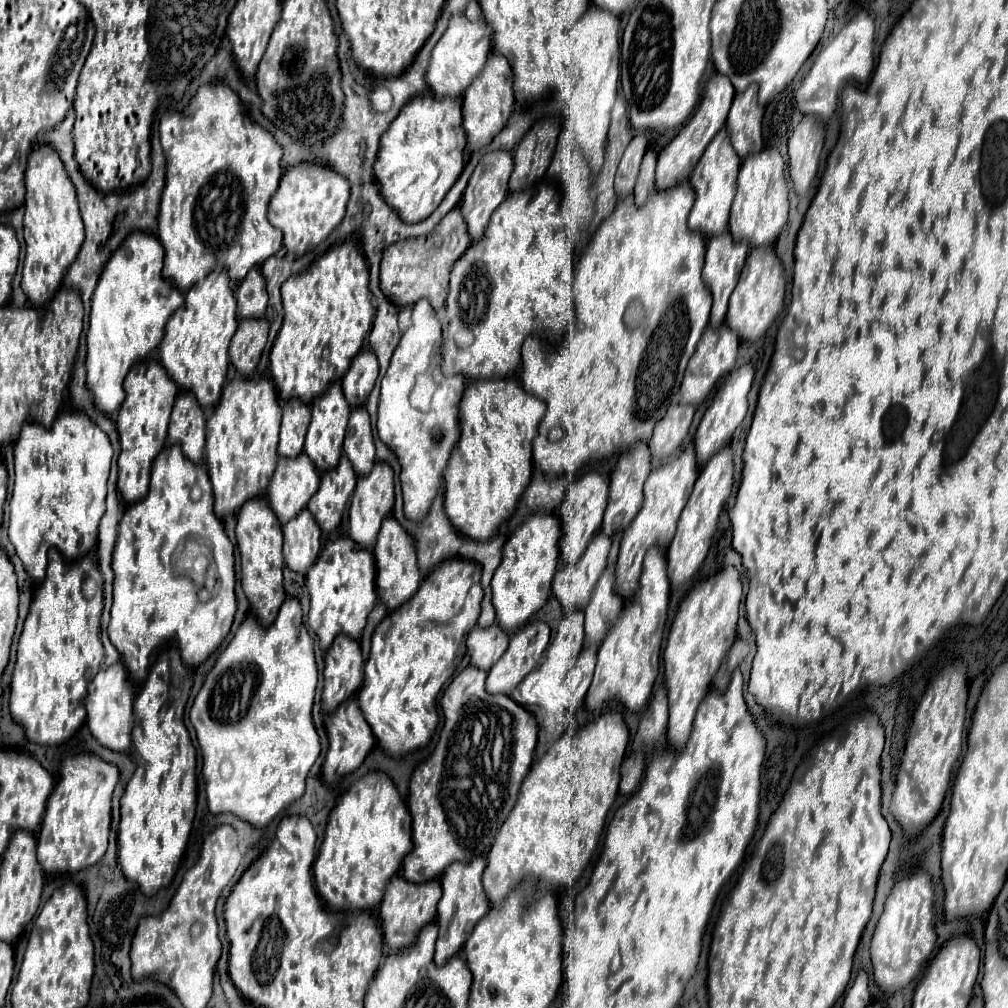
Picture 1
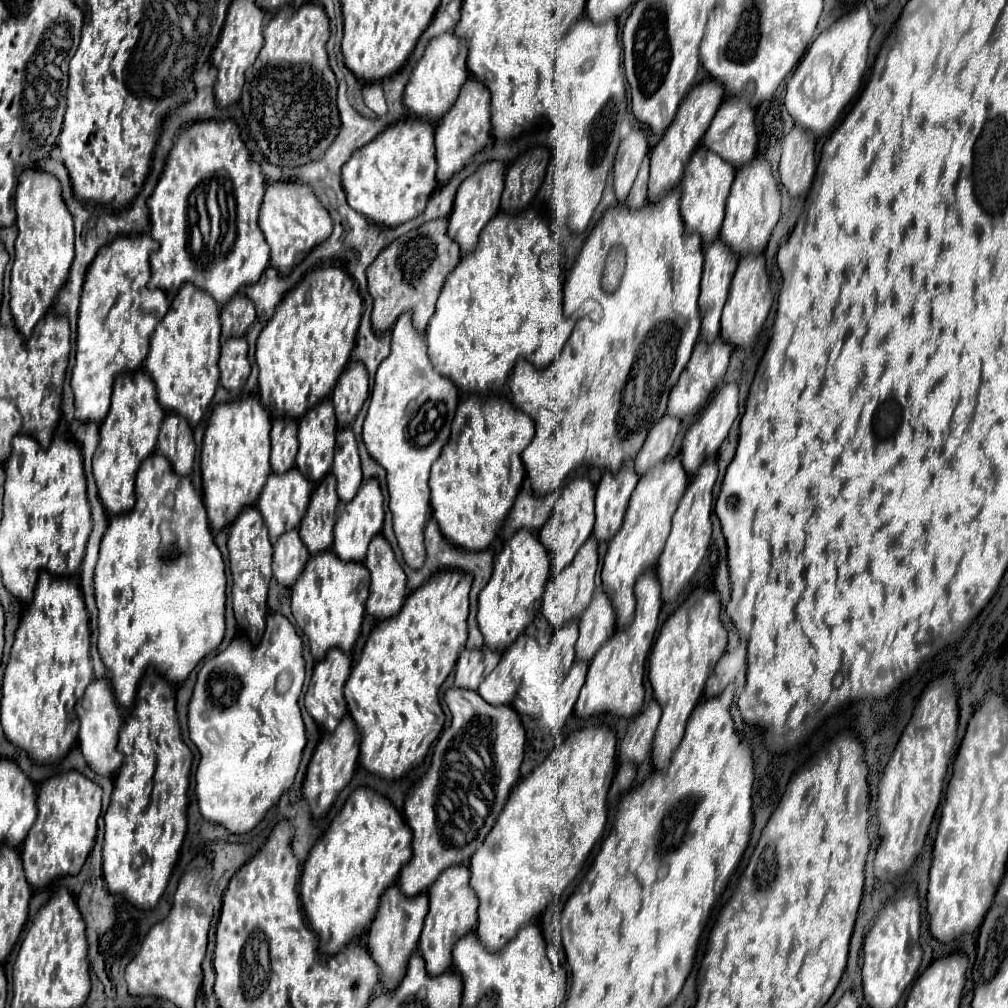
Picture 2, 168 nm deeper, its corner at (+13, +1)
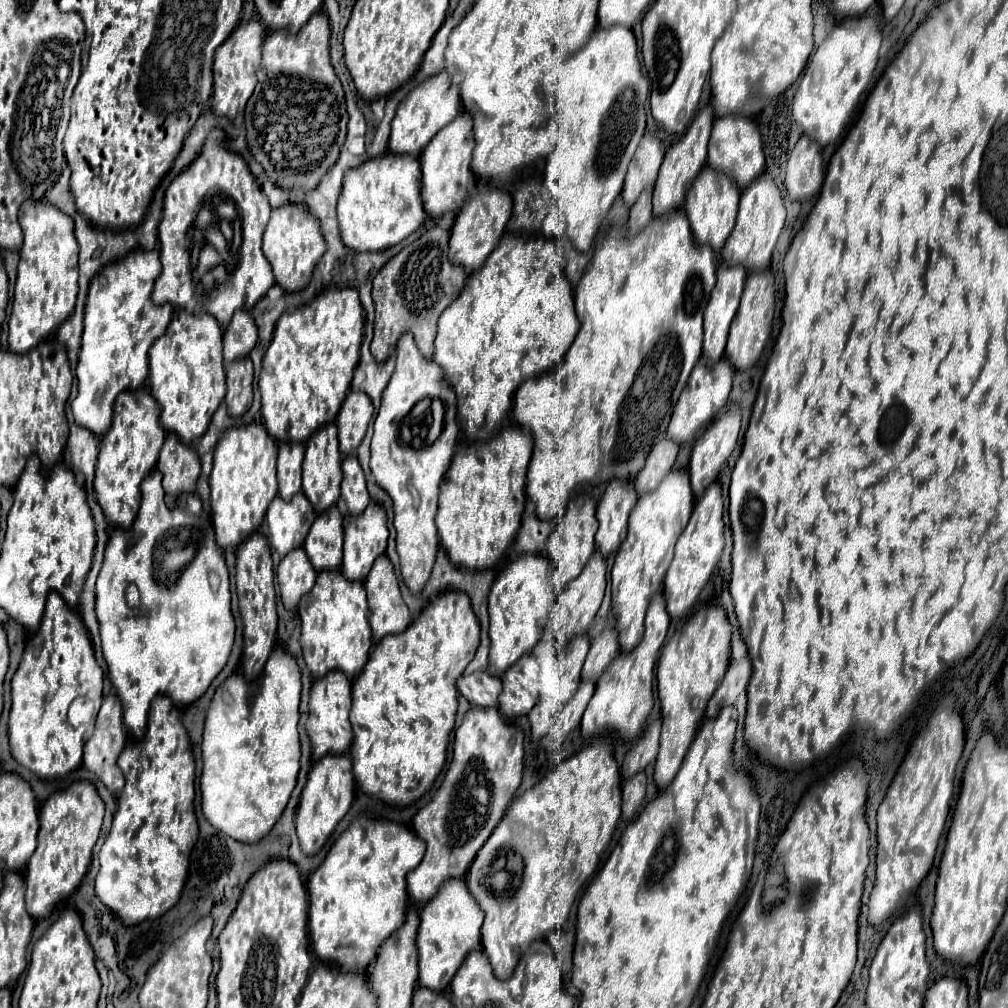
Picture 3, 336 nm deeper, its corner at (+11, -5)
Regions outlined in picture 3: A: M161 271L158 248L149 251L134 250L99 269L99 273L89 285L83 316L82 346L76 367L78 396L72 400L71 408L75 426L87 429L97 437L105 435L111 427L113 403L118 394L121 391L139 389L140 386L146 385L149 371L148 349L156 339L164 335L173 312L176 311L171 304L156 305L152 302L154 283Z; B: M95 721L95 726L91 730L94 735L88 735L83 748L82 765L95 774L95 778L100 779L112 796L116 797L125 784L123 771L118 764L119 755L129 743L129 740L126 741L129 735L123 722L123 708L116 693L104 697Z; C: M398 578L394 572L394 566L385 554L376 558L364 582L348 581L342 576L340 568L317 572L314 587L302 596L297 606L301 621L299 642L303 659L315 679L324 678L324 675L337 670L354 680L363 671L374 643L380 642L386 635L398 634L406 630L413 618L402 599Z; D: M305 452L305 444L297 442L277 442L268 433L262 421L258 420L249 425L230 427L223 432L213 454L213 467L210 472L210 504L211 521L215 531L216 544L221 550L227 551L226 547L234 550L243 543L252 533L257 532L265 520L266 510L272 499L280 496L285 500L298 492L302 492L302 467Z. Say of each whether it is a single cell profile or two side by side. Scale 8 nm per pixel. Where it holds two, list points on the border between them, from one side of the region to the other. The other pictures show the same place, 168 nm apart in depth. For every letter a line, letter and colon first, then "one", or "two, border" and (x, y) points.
A: one
B: one
C: two, border (364, 582), (363, 586), (368, 606), (367, 621), (371, 630), (371, 638), (374, 642)
D: two, border (277, 442), (276, 482), (279, 495)

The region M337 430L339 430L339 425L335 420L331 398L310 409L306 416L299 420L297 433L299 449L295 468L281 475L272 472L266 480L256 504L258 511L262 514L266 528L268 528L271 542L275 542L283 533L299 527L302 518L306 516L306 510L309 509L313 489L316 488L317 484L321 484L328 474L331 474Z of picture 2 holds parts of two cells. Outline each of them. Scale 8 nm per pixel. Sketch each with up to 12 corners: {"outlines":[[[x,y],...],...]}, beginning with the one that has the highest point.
{"outlines":[[[331,398],[299,420],[295,460],[313,485],[331,474],[337,430]],[[269,475],[256,506],[271,542],[299,527],[316,485]]]}

